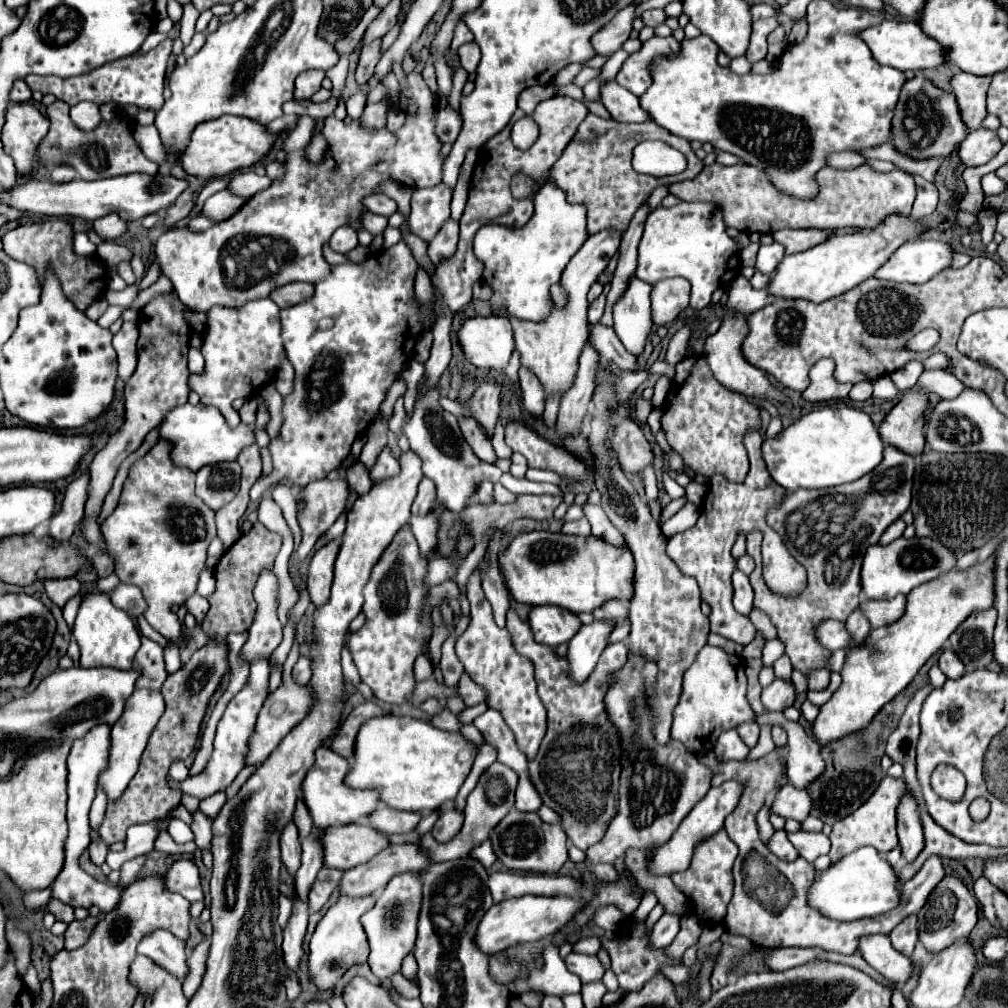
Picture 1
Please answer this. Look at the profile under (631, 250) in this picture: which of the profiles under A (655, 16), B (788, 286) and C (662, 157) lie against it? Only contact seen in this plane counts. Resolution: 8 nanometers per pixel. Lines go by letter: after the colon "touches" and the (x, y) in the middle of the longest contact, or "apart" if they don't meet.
A: apart
B: apart
C: apart

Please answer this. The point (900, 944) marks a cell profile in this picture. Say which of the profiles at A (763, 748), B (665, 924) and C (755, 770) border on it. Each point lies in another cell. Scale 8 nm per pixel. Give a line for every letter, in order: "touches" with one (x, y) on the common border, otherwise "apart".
A: apart
B: apart
C: touches (901, 922)

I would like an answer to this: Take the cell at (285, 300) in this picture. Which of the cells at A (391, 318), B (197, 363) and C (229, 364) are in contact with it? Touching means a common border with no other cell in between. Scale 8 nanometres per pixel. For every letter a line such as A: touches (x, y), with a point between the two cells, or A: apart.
A: touches (301, 301)
B: apart
C: touches (276, 303)

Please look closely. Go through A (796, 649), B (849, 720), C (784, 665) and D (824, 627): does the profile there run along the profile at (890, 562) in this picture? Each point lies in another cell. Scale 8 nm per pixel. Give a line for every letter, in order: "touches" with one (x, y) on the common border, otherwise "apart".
A: touches (860, 568)
B: touches (929, 580)
C: apart
D: apart

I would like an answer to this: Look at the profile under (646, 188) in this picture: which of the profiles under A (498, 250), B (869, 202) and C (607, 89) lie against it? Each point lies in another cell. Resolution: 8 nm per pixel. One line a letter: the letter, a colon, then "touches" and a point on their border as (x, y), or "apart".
A: touches (567, 201)
B: touches (686, 179)
C: touches (629, 122)

